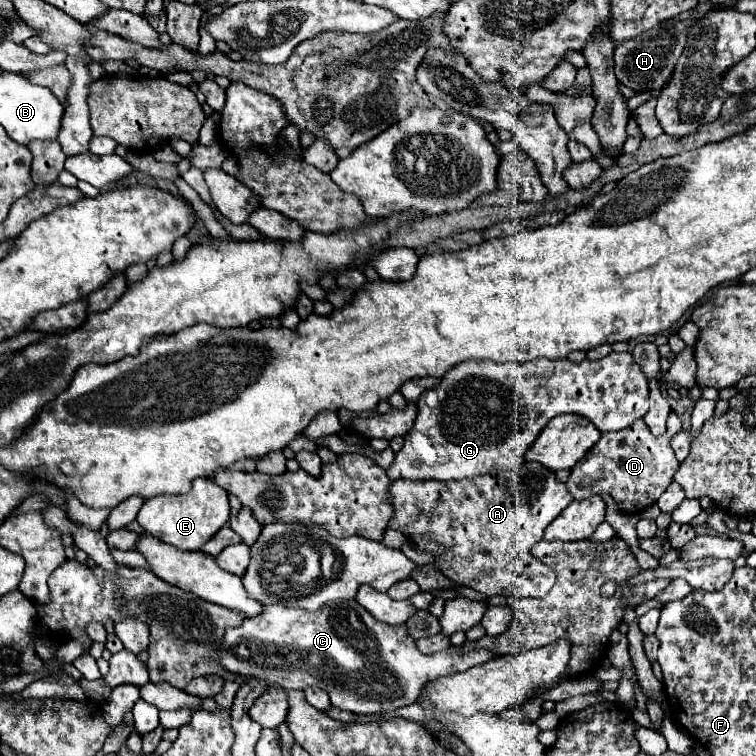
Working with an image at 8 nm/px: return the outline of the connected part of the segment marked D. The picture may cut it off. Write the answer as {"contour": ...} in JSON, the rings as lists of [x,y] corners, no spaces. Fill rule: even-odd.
{"contour":[[[675,413],[669,415],[667,421],[667,433],[661,437],[653,437],[649,433],[649,427],[643,419],[635,421],[631,427],[615,431],[615,433],[603,433],[597,445],[589,449],[585,459],[581,459],[569,475],[569,481],[565,483],[569,493],[575,499],[587,499],[593,495],[611,495],[617,507],[625,513],[641,513],[647,507],[655,505],[661,493],[669,487],[669,481],[673,479],[673,473],[677,471],[677,457],[669,445],[671,437],[681,429],[681,421]]]}

